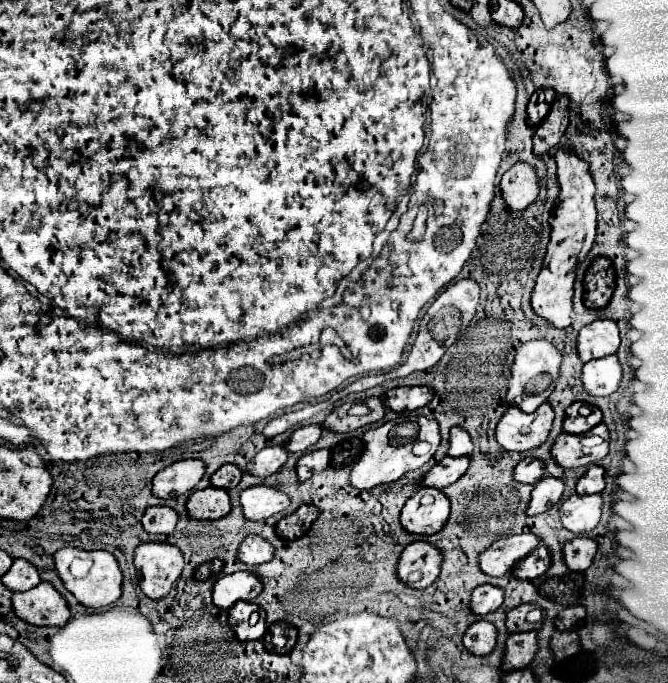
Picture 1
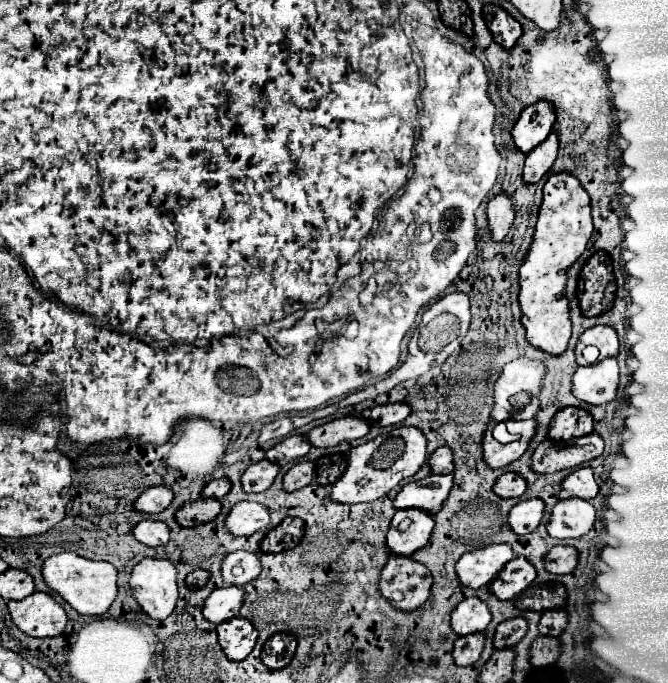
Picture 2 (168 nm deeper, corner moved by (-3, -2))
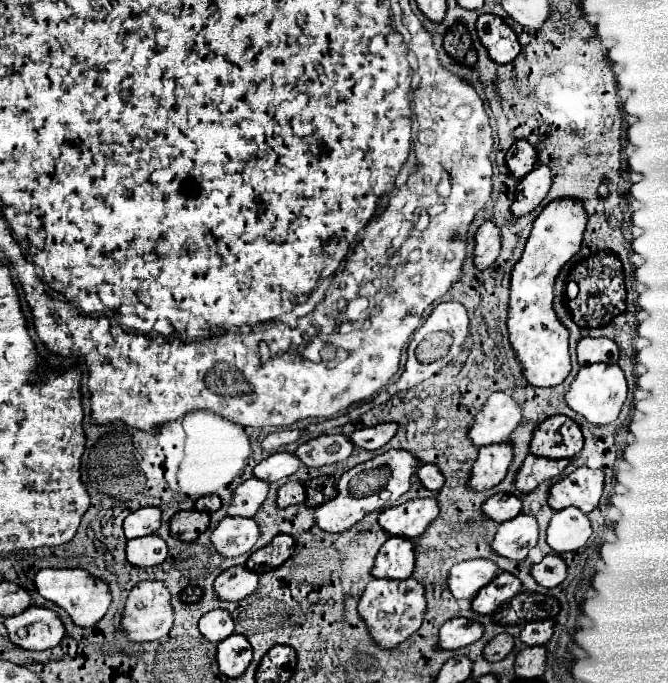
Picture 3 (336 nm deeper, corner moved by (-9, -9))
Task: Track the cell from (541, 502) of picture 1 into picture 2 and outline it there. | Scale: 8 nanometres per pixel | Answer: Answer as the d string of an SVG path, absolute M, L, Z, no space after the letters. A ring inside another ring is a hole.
M529 498L529 500L521 500L519 504L515 504L507 518L511 532L515 532L519 536L533 532L541 524L543 508L545 508L545 504L539 498Z

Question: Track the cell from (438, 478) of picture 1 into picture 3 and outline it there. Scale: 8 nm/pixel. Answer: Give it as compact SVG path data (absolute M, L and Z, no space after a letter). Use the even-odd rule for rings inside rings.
M435 497L413 499L403 505L383 509L379 515L379 525L389 535L415 539L425 533L425 529L437 519L437 515L439 515L439 505Z

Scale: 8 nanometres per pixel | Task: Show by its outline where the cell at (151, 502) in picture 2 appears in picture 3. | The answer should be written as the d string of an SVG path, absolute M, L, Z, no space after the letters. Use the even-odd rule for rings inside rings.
M141 507L137 511L133 511L131 515L127 515L123 529L125 529L125 537L133 539L133 537L145 537L145 535L153 535L159 529L161 523L161 507Z

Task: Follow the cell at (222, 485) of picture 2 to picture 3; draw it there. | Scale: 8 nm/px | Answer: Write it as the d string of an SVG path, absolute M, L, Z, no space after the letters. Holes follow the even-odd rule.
M205 495L205 497L197 499L197 503L195 503L197 511L207 511L207 513L217 511L219 507L221 507L221 499L217 495Z

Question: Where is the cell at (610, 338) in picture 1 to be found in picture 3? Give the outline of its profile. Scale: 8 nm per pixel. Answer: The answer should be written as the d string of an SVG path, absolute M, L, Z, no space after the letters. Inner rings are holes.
M585 337L577 345L579 365L593 365L593 363L617 363L619 347L613 339L593 339Z

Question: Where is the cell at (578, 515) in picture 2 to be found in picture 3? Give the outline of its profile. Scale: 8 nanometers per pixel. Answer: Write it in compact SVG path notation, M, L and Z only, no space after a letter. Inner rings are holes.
M567 507L553 515L547 527L547 543L557 553L577 551L587 543L591 533L589 517L577 507Z

